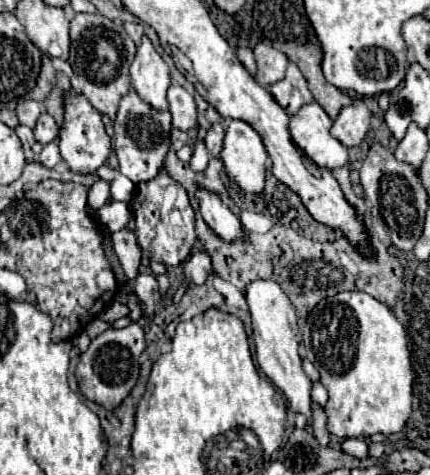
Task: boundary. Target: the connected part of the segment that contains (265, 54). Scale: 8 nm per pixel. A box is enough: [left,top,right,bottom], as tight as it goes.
[253,42,289,86]

